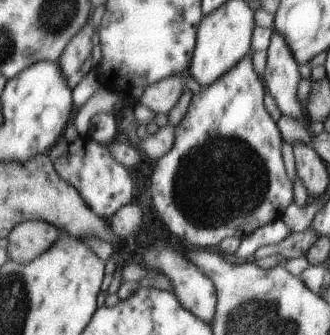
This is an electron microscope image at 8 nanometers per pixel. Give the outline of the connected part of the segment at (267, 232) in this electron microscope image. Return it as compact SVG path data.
M281 218L275 219L247 236L241 237L241 244L234 254L242 259L253 259L254 251L264 245L276 245L290 235L290 231Z

